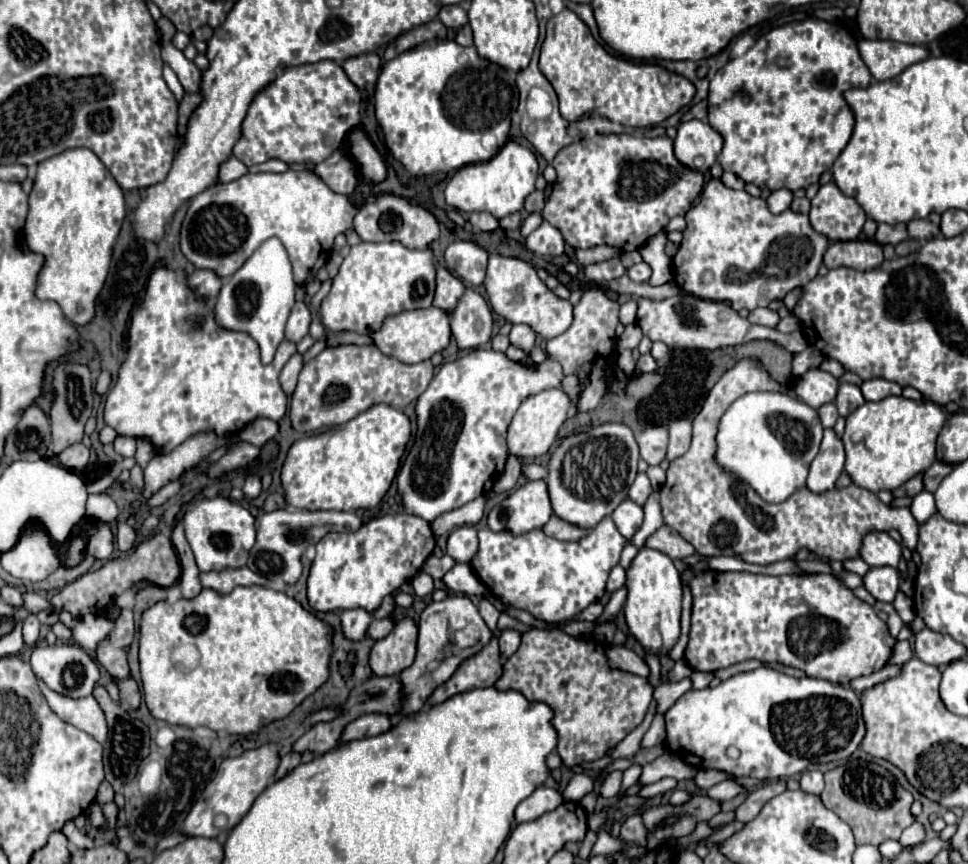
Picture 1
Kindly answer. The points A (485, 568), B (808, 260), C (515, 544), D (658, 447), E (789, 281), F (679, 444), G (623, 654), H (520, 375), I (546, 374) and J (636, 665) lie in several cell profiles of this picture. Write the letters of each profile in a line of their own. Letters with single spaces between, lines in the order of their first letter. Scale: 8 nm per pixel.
A C
B E
D
F
G J
H I

